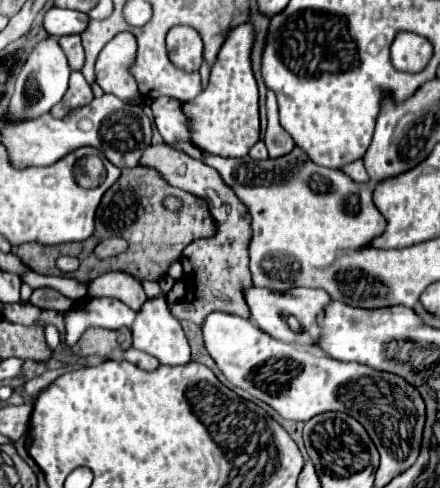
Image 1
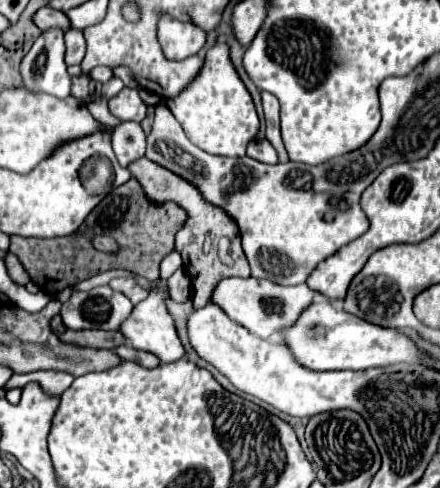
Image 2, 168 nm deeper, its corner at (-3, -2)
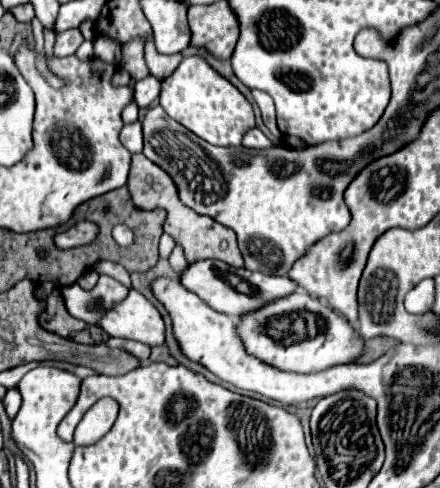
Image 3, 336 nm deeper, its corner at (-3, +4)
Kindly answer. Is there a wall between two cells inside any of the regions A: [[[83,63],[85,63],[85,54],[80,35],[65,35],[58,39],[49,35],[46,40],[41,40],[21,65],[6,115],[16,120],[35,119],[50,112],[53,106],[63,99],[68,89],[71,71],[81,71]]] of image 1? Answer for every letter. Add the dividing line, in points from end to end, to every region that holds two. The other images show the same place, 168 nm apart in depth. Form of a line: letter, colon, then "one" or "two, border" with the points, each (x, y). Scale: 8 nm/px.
A: two, border (58, 39), (58, 45), (72, 70)

